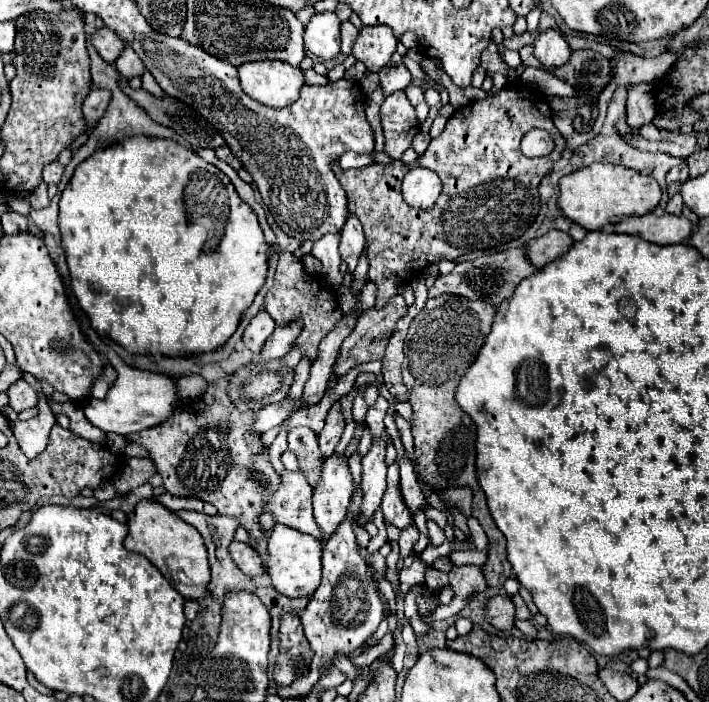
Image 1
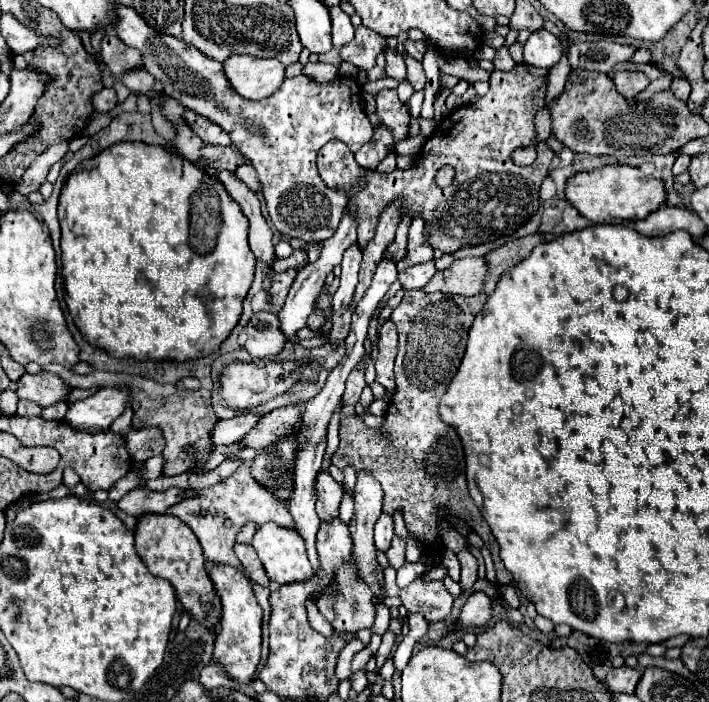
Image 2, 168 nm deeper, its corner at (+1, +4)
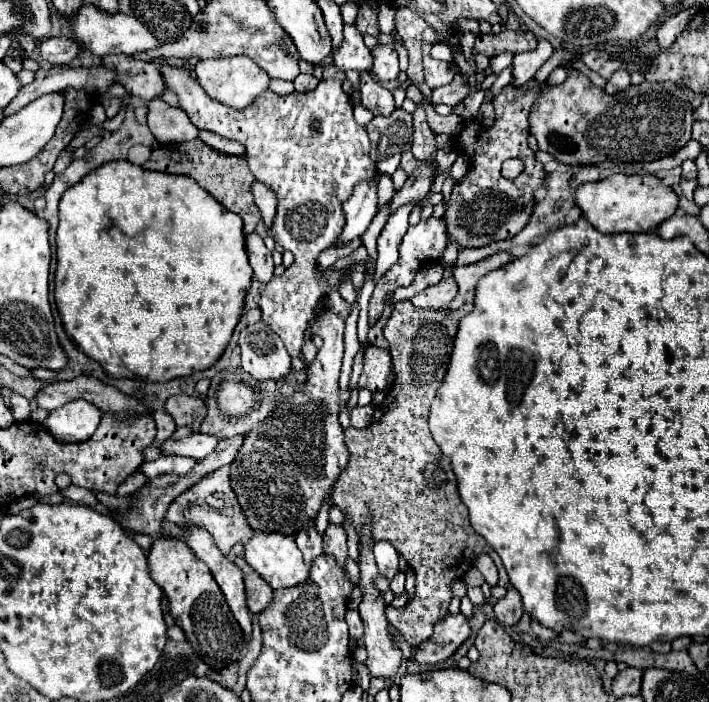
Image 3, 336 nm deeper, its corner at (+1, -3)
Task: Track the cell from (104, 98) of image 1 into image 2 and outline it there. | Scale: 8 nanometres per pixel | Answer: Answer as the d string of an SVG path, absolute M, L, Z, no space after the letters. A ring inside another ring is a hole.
M103 88L91 96L91 106L95 112L111 112L117 106L117 94L113 88Z

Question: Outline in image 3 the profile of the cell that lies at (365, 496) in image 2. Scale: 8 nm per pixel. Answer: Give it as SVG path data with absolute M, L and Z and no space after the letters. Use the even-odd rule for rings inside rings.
M365 527L363 537L361 537L361 551L359 551L361 553L361 563L359 563L361 583L359 583L359 587L365 595L361 605L359 605L359 613L361 613L361 619L365 623L365 633L363 633L363 645L367 649L365 665L369 669L369 677L391 679L397 673L403 655L401 655L401 649L395 645L395 641L389 635L389 623L385 619L385 601L379 597L379 591L373 587L373 579L379 575L379 571L377 571L377 565L373 563L373 553L371 551L373 551L373 543L371 543L371 535L369 535L369 527Z

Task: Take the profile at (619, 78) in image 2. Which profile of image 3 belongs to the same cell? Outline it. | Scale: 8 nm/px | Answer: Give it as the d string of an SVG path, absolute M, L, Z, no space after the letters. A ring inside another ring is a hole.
M619 69L619 71L615 71L613 75L611 75L611 79L607 81L607 85L605 85L605 91L609 93L609 95L613 95L613 93L617 93L617 91L623 91L625 87L629 87L631 83L629 83L629 73L625 71L625 69Z

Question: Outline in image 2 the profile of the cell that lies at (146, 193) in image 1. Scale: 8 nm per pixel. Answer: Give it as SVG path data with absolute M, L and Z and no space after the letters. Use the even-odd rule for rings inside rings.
M121 142L113 144L113 148L101 150L97 156L81 162L75 172L65 182L65 188L59 196L57 214L61 222L61 250L63 250L63 278L65 278L65 302L69 314L73 316L77 328L83 336L103 350L107 350L115 358L133 356L137 360L175 360L187 362L207 354L215 354L223 340L229 338L231 330L237 326L241 318L241 304L251 288L255 274L255 256L247 244L249 220L241 212L239 204L227 194L225 186L203 172L193 162L181 158L181 154L171 152L163 146L149 146L145 142Z

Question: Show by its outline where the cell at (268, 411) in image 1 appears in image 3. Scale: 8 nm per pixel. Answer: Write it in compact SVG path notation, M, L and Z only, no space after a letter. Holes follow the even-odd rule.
M193 433L189 437L181 437L181 439L173 439L169 437L167 441L163 441L159 445L161 455L183 455L183 457L193 457L193 459L205 459L205 455L209 455L213 451L213 447L217 445L217 439L213 439L211 435L201 435L201 433Z

